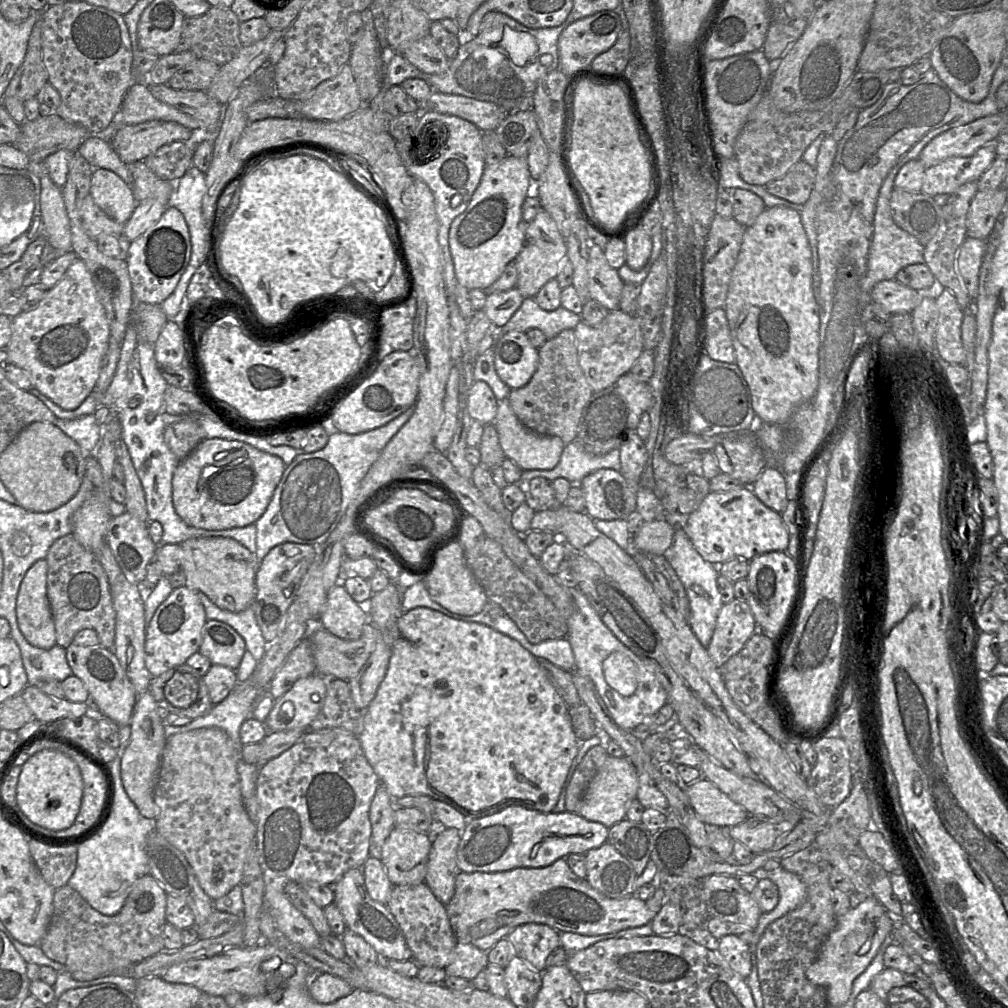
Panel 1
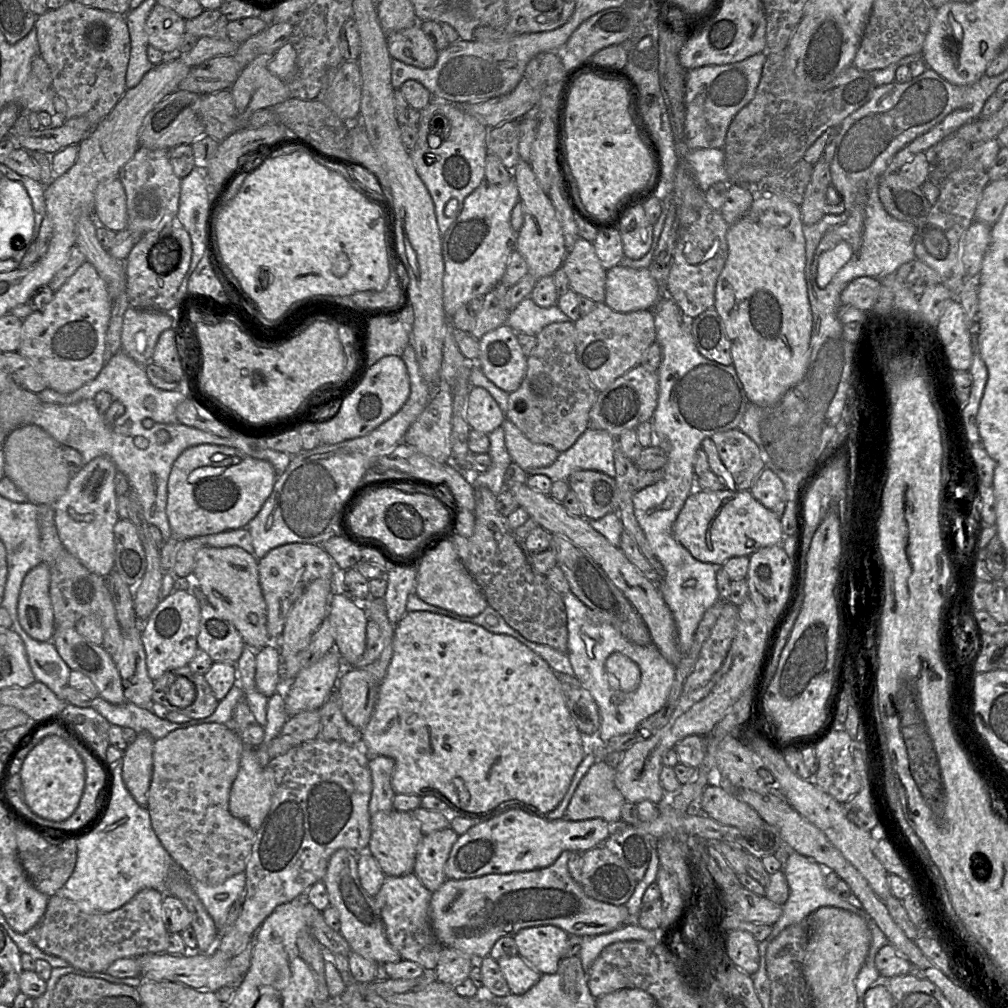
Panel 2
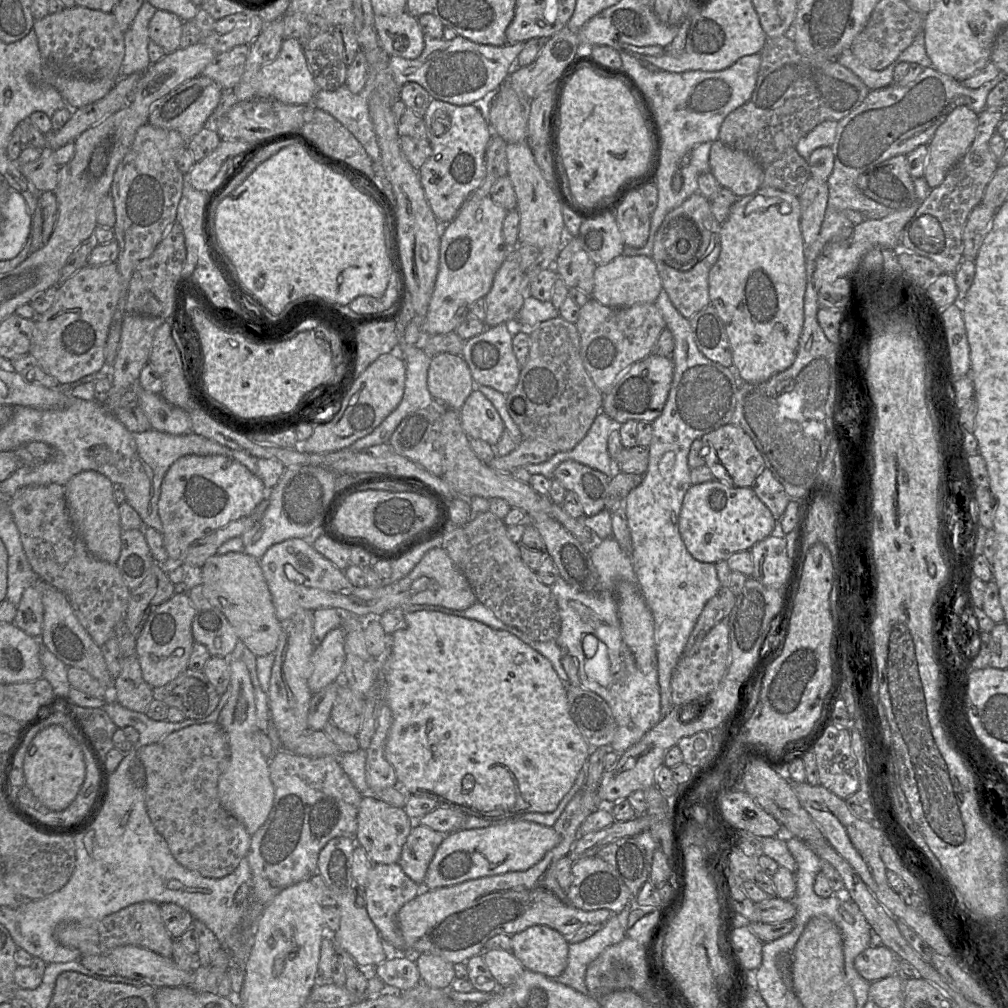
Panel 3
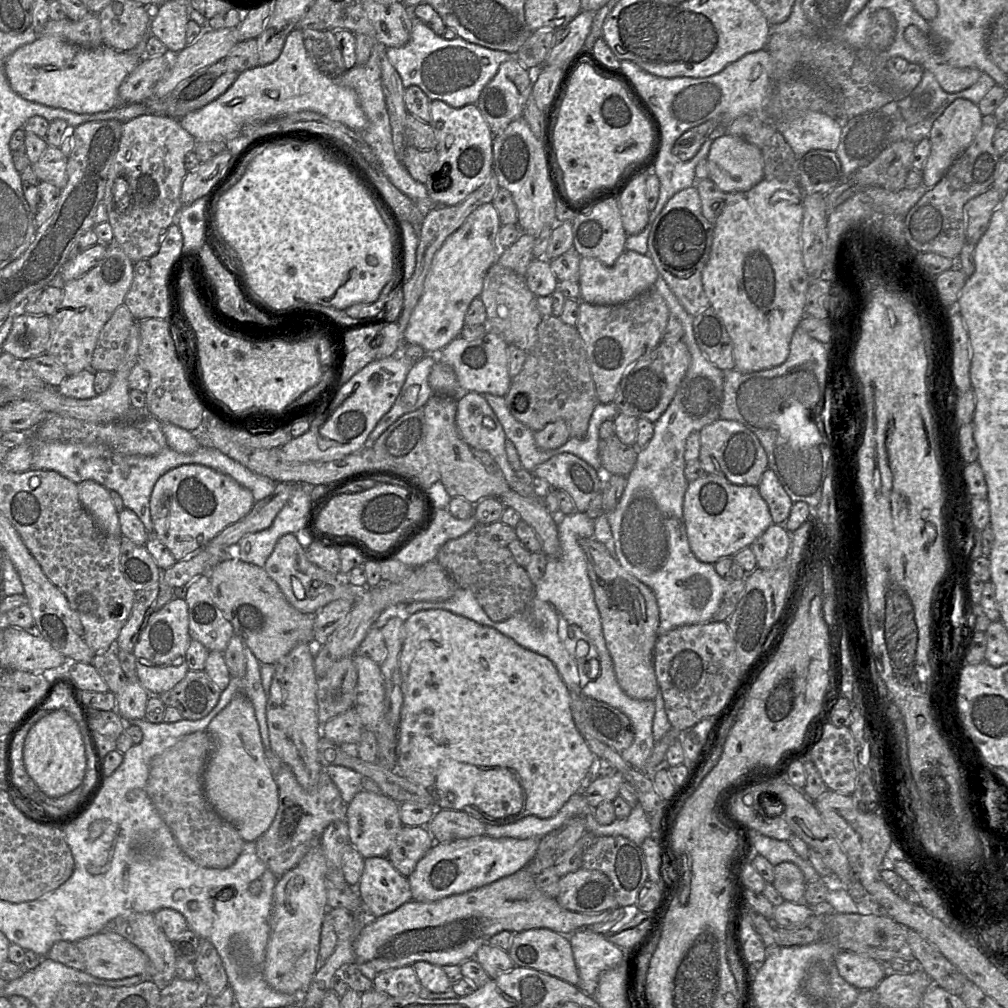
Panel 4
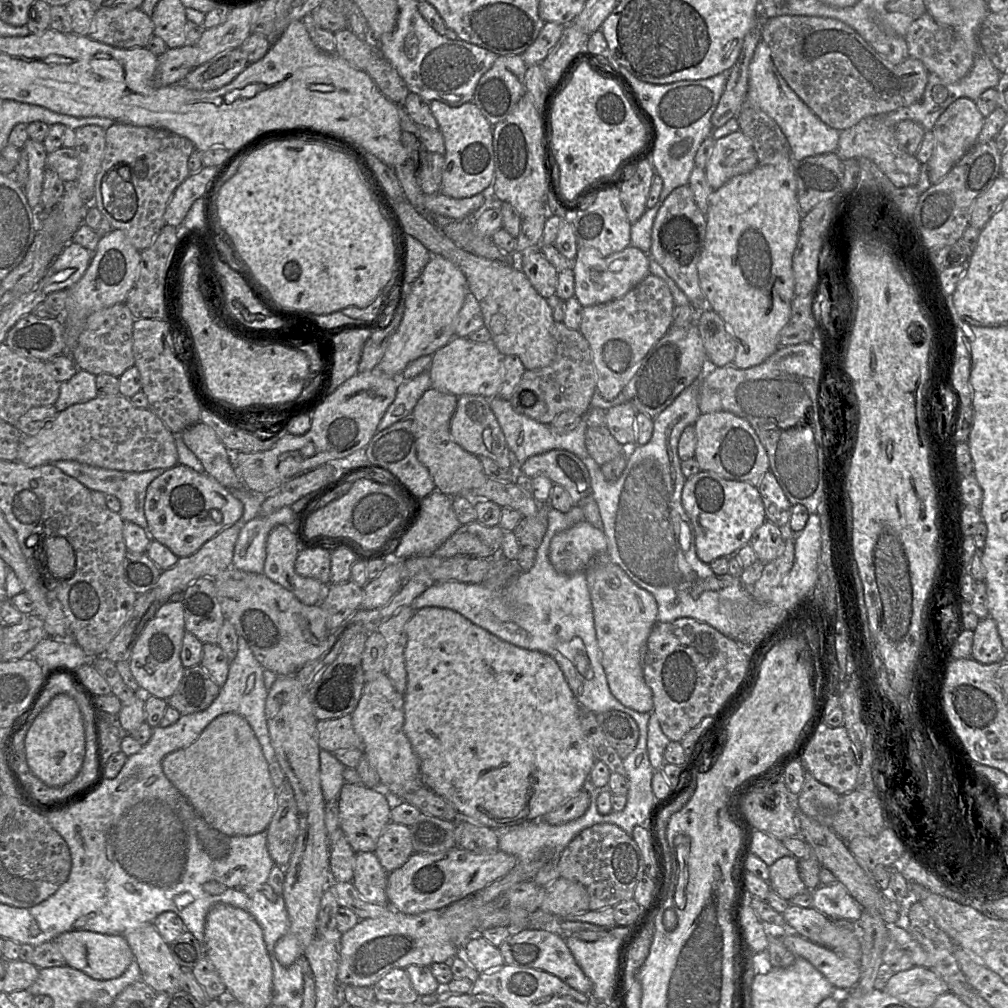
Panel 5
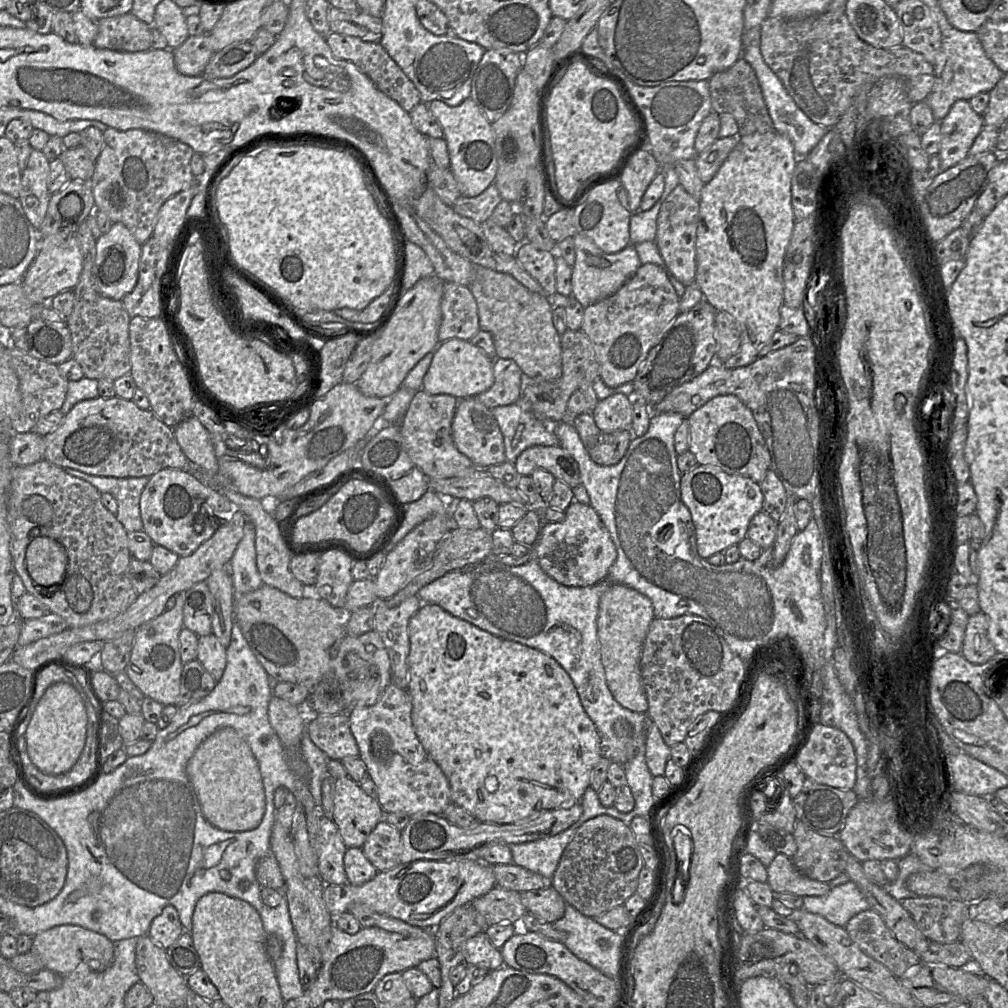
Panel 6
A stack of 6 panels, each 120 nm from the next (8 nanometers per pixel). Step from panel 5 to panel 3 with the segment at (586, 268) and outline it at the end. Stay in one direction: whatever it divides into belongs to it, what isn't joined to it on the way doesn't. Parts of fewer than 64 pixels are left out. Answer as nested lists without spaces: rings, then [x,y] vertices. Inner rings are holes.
[[[620,255],[608,264],[596,267],[590,298],[611,308],[628,308],[636,304],[655,303],[662,289],[661,278],[652,257]]]

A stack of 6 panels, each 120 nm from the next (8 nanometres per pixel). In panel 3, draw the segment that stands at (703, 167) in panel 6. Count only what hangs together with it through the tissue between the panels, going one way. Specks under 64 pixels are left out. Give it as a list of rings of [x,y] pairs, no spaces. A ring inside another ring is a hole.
[[[719,139],[712,142],[709,169],[720,185],[737,197],[756,192],[762,185],[764,168],[752,156]]]

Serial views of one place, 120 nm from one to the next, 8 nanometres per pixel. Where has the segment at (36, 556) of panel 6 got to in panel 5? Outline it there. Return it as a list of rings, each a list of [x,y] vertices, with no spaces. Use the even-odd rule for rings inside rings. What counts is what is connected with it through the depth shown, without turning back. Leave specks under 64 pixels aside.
[[[46,536],[43,541],[48,573],[56,580],[70,578],[75,571],[76,557],[70,543],[60,536]]]

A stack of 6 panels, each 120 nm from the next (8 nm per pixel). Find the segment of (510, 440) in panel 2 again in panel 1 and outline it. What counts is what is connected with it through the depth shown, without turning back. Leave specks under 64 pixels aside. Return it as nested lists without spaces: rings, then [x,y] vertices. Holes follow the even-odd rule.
[[[508,398],[497,400],[497,413],[492,422],[506,458],[522,470],[550,470],[560,461],[565,443],[558,436],[540,435],[527,429],[514,414]]]

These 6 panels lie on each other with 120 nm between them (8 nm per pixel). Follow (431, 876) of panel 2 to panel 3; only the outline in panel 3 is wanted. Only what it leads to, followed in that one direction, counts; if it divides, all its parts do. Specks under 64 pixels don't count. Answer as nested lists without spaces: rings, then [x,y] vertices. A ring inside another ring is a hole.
[[[419,823],[413,825],[398,863],[405,874],[418,885],[422,886],[429,864],[446,835]]]

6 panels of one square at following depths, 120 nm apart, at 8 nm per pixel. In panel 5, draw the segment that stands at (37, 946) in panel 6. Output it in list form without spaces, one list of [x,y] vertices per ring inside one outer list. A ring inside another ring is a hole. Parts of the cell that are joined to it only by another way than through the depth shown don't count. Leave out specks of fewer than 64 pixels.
[[[69,931],[58,935],[51,941],[58,945],[66,966],[75,968],[95,980],[110,980],[120,977],[135,959],[124,935]]]

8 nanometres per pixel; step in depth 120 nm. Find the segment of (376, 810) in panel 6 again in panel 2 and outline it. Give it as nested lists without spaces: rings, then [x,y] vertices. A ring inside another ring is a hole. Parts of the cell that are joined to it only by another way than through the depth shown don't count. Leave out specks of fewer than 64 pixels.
[[[380,811],[371,815],[371,836],[367,851],[376,859],[386,876],[401,876],[413,872],[416,854],[424,836],[411,812]]]

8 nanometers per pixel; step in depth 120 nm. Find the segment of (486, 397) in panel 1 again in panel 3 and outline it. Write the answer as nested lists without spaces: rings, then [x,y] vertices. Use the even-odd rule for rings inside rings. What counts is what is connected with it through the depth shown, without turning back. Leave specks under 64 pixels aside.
[[[474,389],[458,412],[469,438],[483,440],[491,446],[497,444],[505,426],[493,404],[480,391]]]

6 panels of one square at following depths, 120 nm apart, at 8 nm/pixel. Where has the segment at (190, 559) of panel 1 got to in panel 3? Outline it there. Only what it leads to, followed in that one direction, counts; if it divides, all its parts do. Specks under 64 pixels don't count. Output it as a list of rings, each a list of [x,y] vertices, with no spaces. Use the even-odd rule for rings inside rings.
[[[244,552],[217,553],[206,560],[200,577],[205,597],[227,618],[240,643],[255,656],[262,657],[275,652],[283,626],[276,617],[259,560]]]

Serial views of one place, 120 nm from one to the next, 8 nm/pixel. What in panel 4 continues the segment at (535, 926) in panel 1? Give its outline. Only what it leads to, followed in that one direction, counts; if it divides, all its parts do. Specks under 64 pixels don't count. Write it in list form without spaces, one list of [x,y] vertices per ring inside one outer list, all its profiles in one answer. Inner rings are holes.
[[[535,928],[513,934],[507,951],[515,966],[525,967],[578,986],[579,975],[567,936],[547,928]]]

